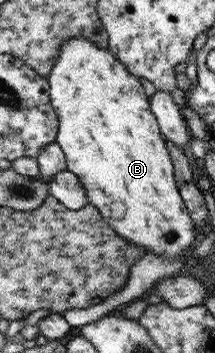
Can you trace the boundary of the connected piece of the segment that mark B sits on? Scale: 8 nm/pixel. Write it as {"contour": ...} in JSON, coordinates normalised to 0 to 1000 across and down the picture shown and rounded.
{"contour":[[[414,110],[307,113],[279,130],[274,153],[279,164],[219,221],[237,244],[242,309],[279,343],[260,405],[298,431],[307,479],[353,493],[391,527],[405,578],[465,598],[465,612],[563,677],[763,731],[819,731],[837,720],[879,725],[926,657],[898,640],[902,623],[865,572],[833,555],[791,431],[740,380],[712,314],[693,312],[693,278],[665,261],[656,232],[591,204],[507,133],[484,136]]]}

